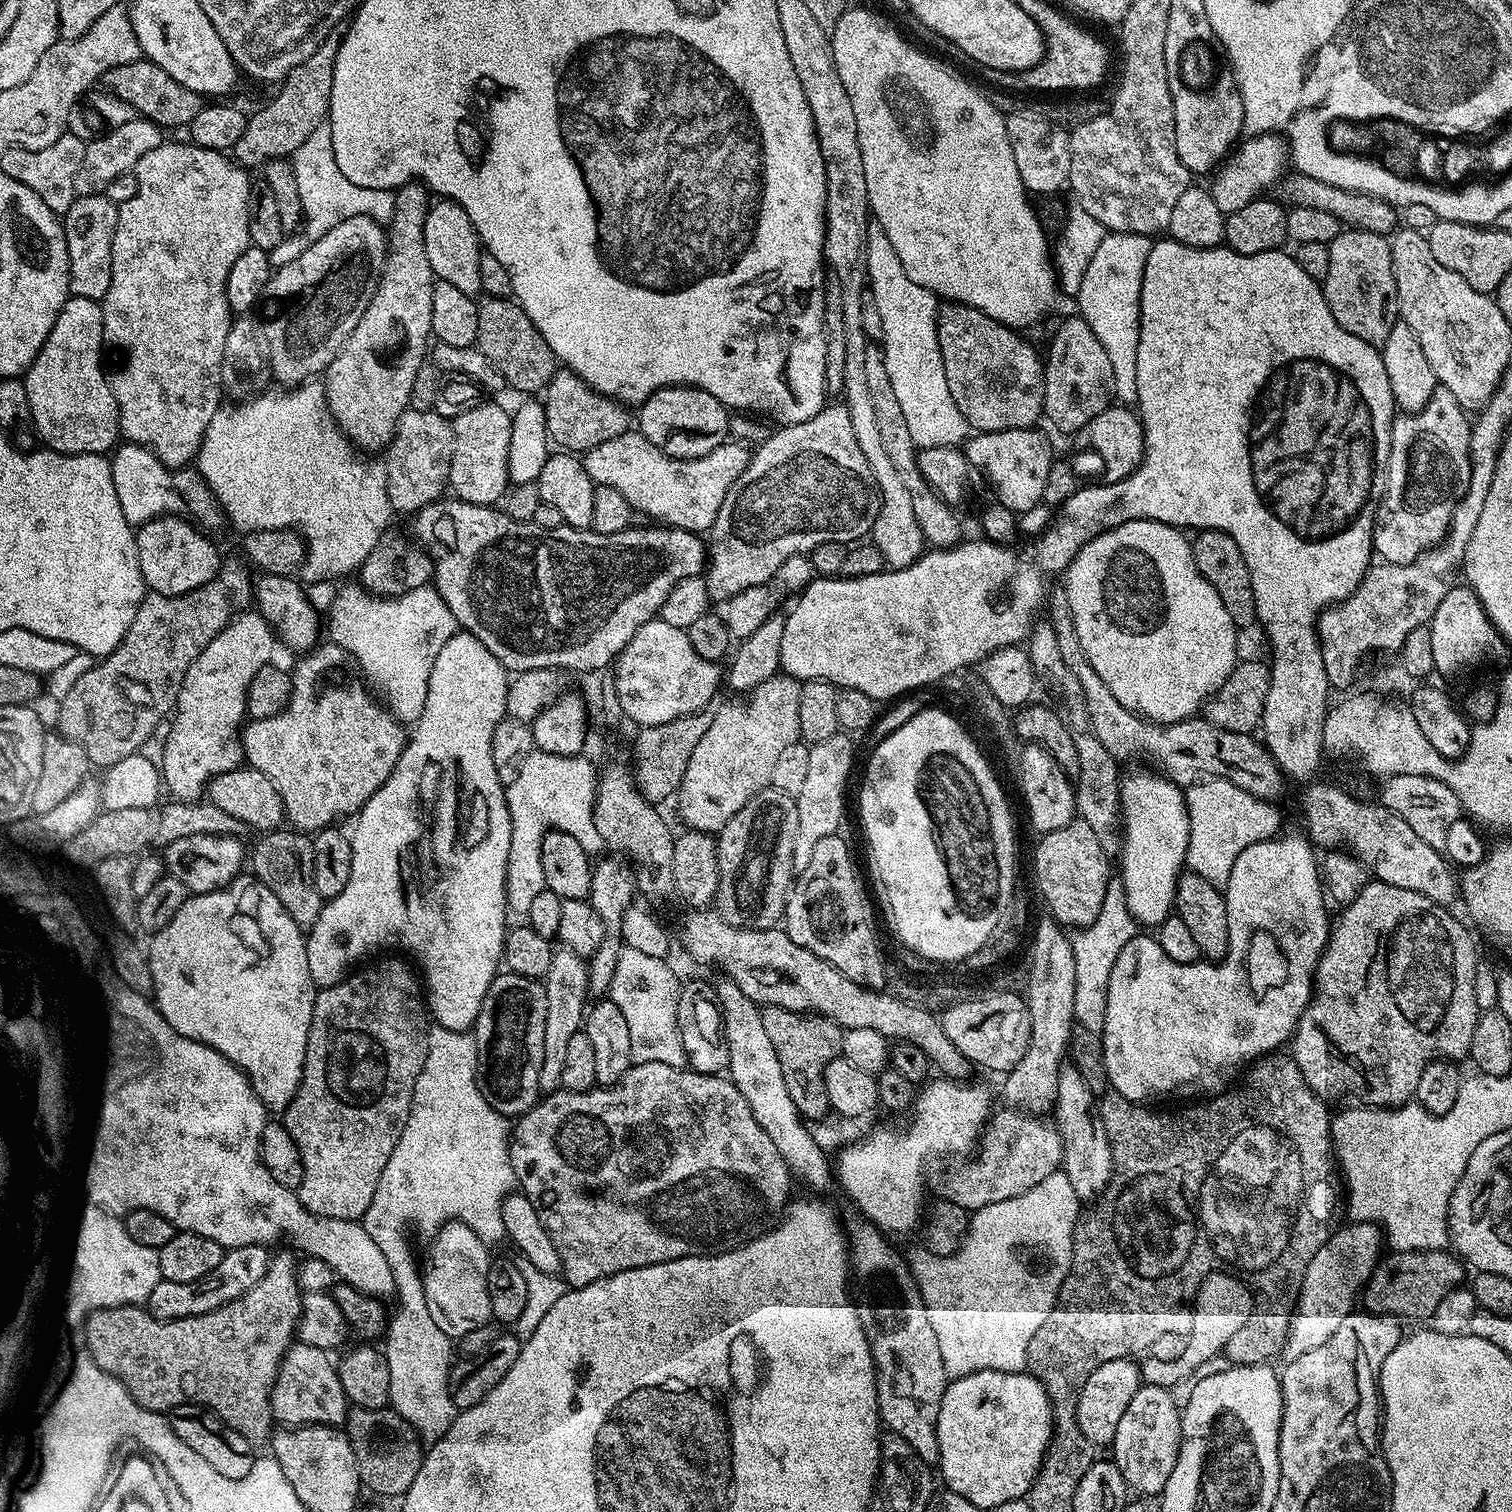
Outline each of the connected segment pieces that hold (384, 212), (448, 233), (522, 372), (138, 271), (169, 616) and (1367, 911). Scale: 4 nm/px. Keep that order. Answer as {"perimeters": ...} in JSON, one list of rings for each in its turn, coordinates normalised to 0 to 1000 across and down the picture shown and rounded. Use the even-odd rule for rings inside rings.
{"perimeters":[[[[217,110],[217,118],[216,118],[216,122],[213,120],[213,123],[212,122],[202,123],[202,122],[197,120],[197,130],[200,134],[200,152],[195,155],[188,155],[188,159],[184,160],[184,163],[181,163],[181,165],[177,167],[179,176],[181,179],[189,176],[189,173],[194,173],[194,171],[197,171],[197,168],[200,168],[200,165],[202,165],[206,161],[210,160],[210,157],[213,157],[213,155],[221,152],[221,149],[224,149],[224,147],[229,147],[229,144],[237,144],[237,143],[256,147],[259,145],[262,138],[262,130],[259,127],[245,126],[242,123],[234,123],[234,120],[231,120],[231,118],[229,118],[229,115],[226,115],[226,112],[224,112],[221,110]]],[[[291,131],[284,137],[280,147],[280,162],[288,185],[298,187],[298,189],[306,192],[306,194],[309,196],[315,197],[318,195],[319,183],[316,179],[319,166],[317,156],[313,152],[313,147],[311,147],[311,142],[308,142],[303,134]]],[[[320,196],[315,200],[316,205],[316,224],[314,229],[317,231],[324,239],[332,247],[334,255],[337,257],[342,257],[347,261],[357,261],[365,252],[365,248],[369,245],[369,239],[361,224],[351,213],[341,198],[333,196]]],[[[107,94],[98,100],[95,104],[91,104],[89,112],[91,126],[86,134],[79,136],[78,149],[75,155],[74,163],[74,183],[73,192],[70,192],[67,199],[69,205],[69,227],[77,230],[82,235],[82,244],[80,246],[73,247],[73,253],[74,260],[78,266],[79,272],[79,288],[83,292],[93,294],[102,300],[112,310],[121,310],[126,308],[130,303],[130,298],[135,292],[136,284],[142,276],[142,274],[147,269],[147,257],[146,256],[146,240],[147,234],[149,231],[149,221],[152,218],[155,208],[151,204],[149,200],[149,184],[152,182],[152,176],[155,176],[157,168],[165,163],[164,157],[164,132],[167,120],[164,119],[165,114],[159,111],[153,103],[132,98],[131,96],[111,95]]],[[[153,370],[146,372],[146,378],[143,379],[142,382],[134,389],[124,392],[120,394],[110,394],[110,393],[104,393],[104,392],[98,392],[94,399],[91,401],[91,403],[89,406],[89,411],[86,411],[86,417],[83,417],[83,419],[81,422],[81,425],[73,431],[73,433],[68,435],[62,442],[58,442],[48,453],[45,455],[45,458],[42,460],[42,464],[40,466],[40,481],[39,483],[44,487],[46,489],[51,489],[58,497],[60,505],[63,505],[67,509],[71,509],[78,504],[81,504],[81,501],[86,501],[91,499],[93,497],[93,495],[101,486],[103,484],[103,481],[106,478],[108,479],[112,476],[112,472],[116,469],[116,462],[120,456],[120,451],[123,448],[123,443],[126,443],[126,440],[128,438],[128,435],[131,435],[131,433],[134,433],[134,430],[136,430],[136,427],[140,425],[146,417],[153,411],[153,408],[162,404],[167,399],[168,381],[164,379],[164,376],[157,371]]],[[[908,581],[903,584],[899,591],[892,598],[888,599],[886,606],[883,606],[878,617],[878,624],[876,626],[876,630],[873,632],[873,637],[870,638],[870,644],[869,646],[869,658],[868,663],[861,671],[858,676],[857,682],[853,688],[853,698],[857,702],[860,712],[863,717],[868,719],[868,722],[874,726],[878,725],[897,725],[897,728],[909,733],[917,733],[919,731],[925,731],[929,729],[933,728],[937,724],[938,713],[940,713],[940,708],[947,701],[956,700],[961,702],[966,702],[966,700],[970,699],[974,695],[975,689],[975,679],[978,676],[980,669],[979,662],[978,661],[978,646],[976,647],[976,624],[974,622],[974,619],[960,606],[958,601],[954,598],[949,598],[946,594],[938,591],[935,589],[927,589],[927,586],[917,585],[913,582]],[[906,624],[914,624],[909,632],[915,634],[917,638],[919,638],[919,643],[922,648],[929,647],[934,648],[935,653],[935,661],[937,665],[950,665],[950,667],[901,667],[901,644],[902,639],[906,636]]]]}

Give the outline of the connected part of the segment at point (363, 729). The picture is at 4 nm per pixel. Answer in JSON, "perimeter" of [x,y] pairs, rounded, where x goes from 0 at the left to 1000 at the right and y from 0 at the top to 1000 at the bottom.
{"perimeter":[[[219,425],[214,425],[206,429],[203,433],[199,433],[196,436],[198,437],[196,438],[196,442],[192,442],[193,458],[189,468],[179,475],[173,475],[173,476],[165,476],[160,481],[162,503],[166,507],[170,508],[173,512],[178,513],[181,517],[181,520],[184,520],[184,524],[187,525],[188,530],[190,544],[196,550],[203,552],[208,552],[212,548],[219,548],[223,544],[225,544],[222,542],[228,542],[229,540],[235,540],[238,535],[241,534],[241,530],[254,519],[255,515],[258,515],[258,512],[261,509],[261,507],[263,504],[269,491],[268,479],[263,476],[251,463],[252,466],[243,458],[243,456],[245,457],[244,453],[242,452],[241,448],[233,434],[225,427]]]}

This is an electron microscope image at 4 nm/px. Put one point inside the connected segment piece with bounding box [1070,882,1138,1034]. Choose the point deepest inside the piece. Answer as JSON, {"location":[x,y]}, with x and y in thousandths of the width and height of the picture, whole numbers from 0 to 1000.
{"location":[725,626]}

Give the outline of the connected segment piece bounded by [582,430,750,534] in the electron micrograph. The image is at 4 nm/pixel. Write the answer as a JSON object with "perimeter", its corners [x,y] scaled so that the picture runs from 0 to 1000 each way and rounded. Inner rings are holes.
{"perimeter":[[[416,284],[411,288],[407,288],[403,292],[398,292],[398,295],[391,296],[386,300],[385,304],[386,310],[390,313],[392,321],[406,321],[406,324],[409,324],[421,339],[427,339],[434,343],[432,345],[439,348],[453,349],[455,352],[466,353],[470,350],[483,321],[493,311],[496,299],[492,296],[494,296],[489,292],[479,292],[461,304],[446,304],[445,302],[440,302],[438,298],[433,296],[423,285]]]}

